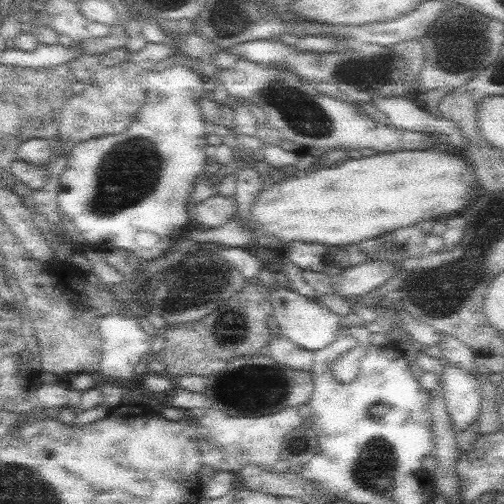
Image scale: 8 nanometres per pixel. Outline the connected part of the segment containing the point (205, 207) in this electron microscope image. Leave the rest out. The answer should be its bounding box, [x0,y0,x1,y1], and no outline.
[191,194,237,229]

